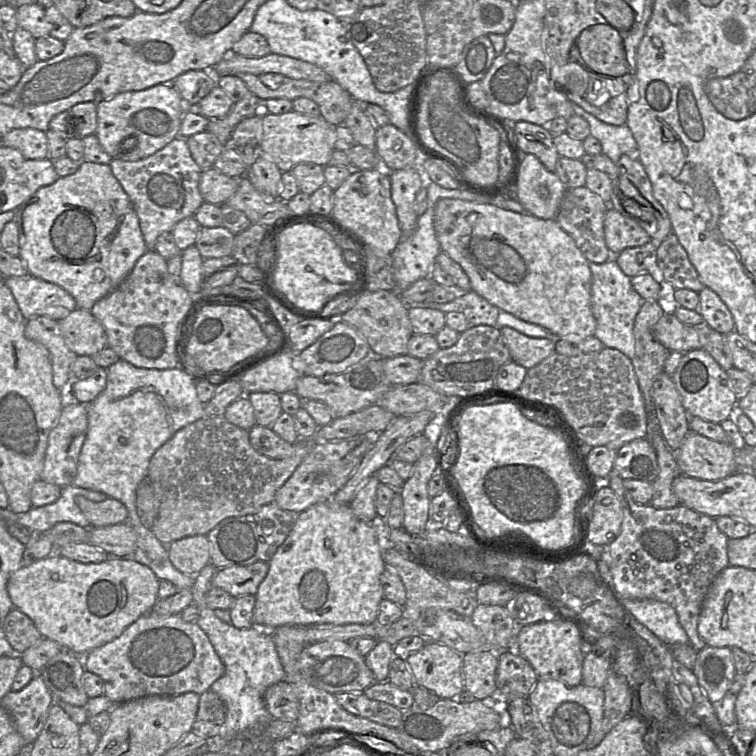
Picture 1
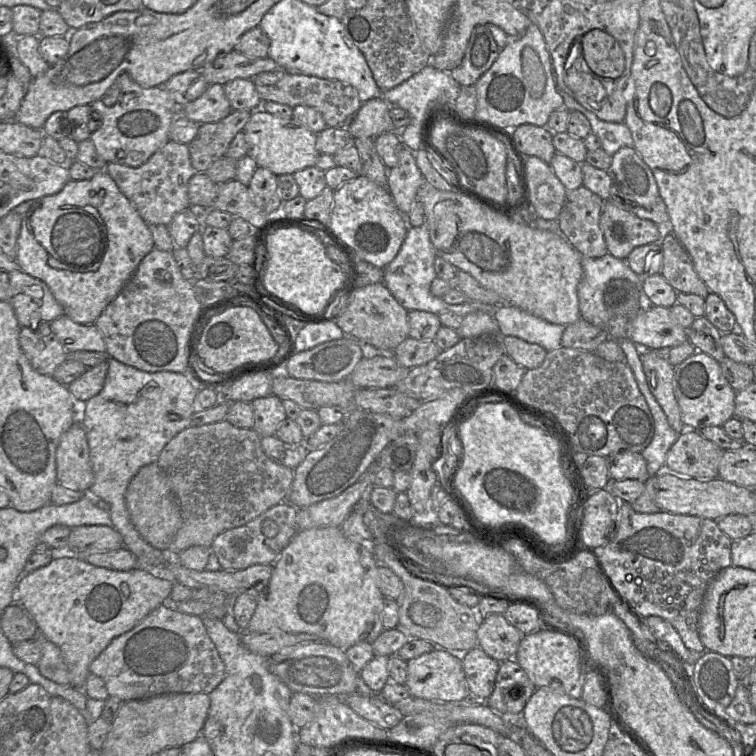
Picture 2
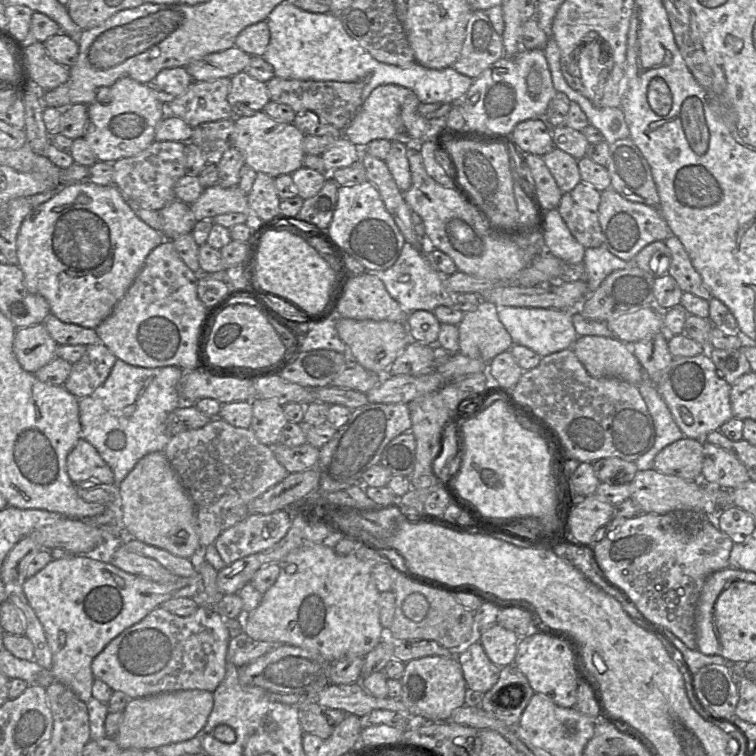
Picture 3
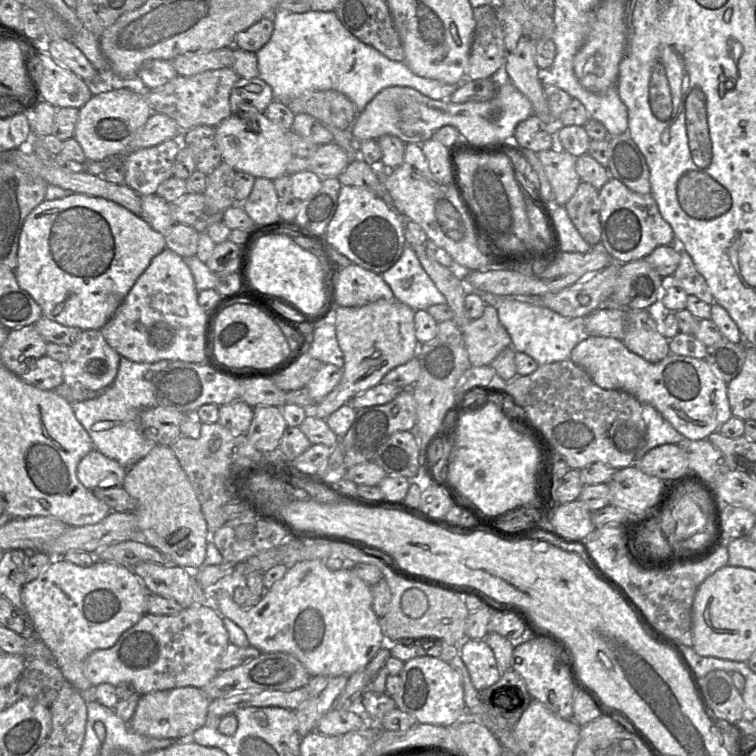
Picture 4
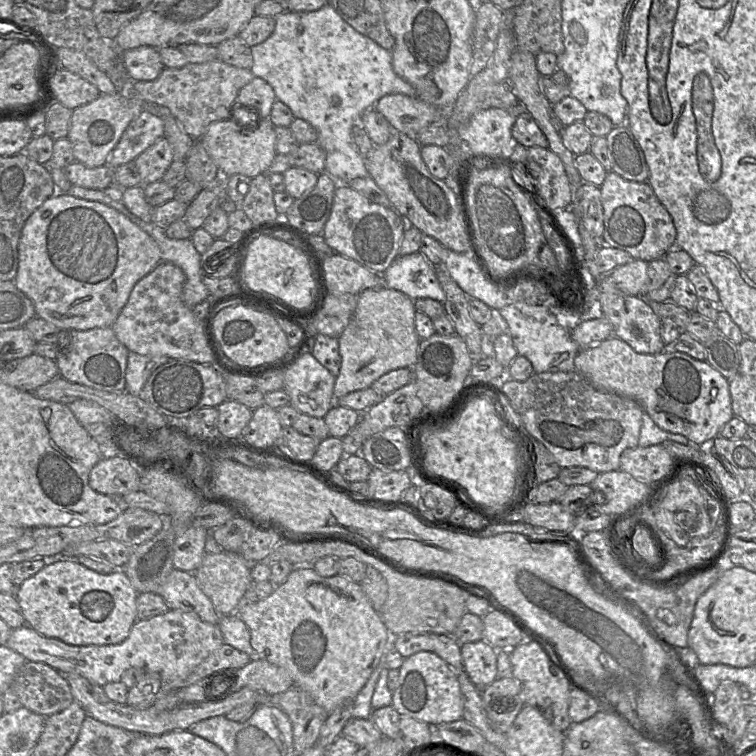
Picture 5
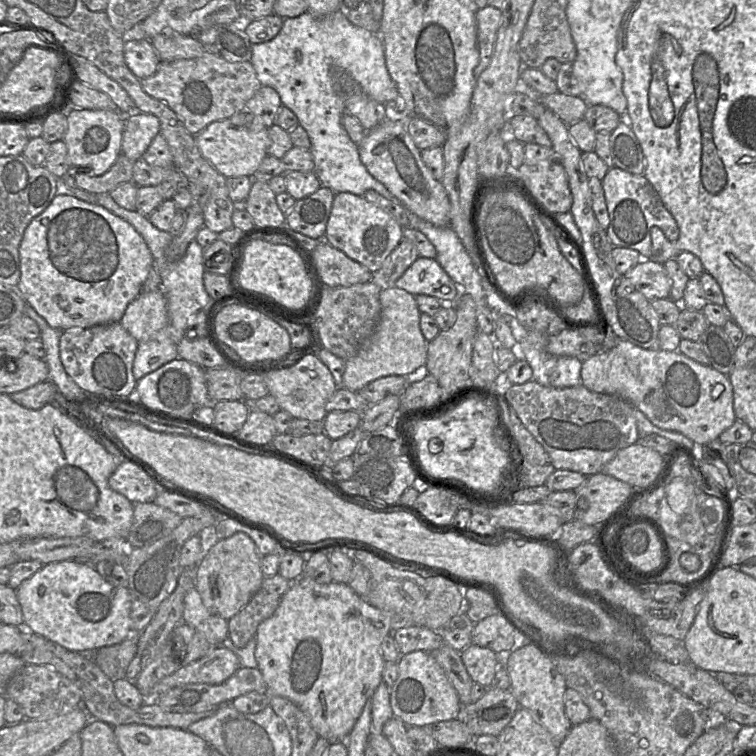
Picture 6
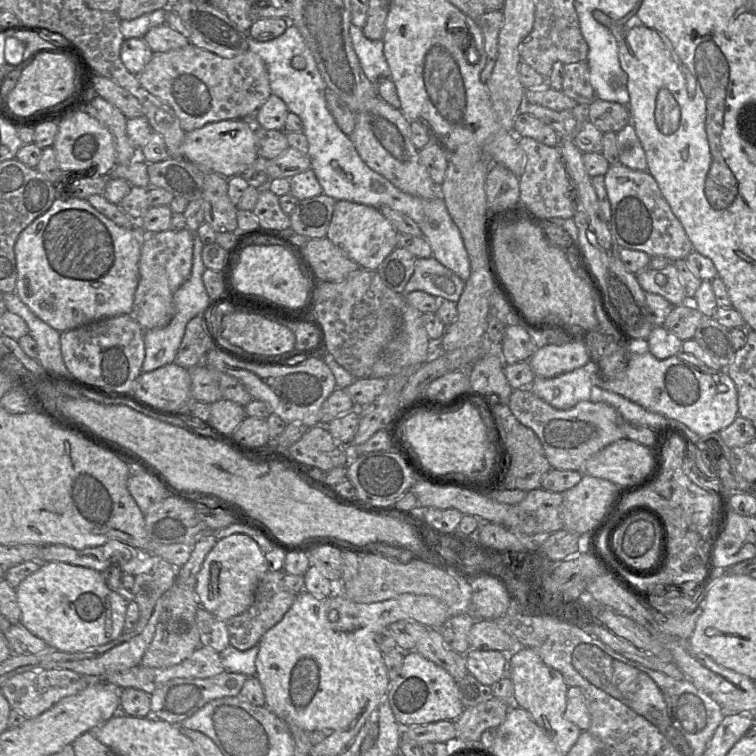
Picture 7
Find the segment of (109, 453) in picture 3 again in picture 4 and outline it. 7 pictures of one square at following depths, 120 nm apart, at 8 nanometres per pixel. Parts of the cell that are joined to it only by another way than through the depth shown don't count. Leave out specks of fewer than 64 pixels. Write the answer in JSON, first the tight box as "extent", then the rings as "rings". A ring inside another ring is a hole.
{"extent":[72,356,170,468],"rings":[[[121,356],[117,375],[109,387],[92,398],[72,404],[75,417],[89,434],[94,449],[125,468],[131,467],[145,455],[150,444],[141,432],[140,413],[157,406],[153,378],[170,362],[138,363]]]}

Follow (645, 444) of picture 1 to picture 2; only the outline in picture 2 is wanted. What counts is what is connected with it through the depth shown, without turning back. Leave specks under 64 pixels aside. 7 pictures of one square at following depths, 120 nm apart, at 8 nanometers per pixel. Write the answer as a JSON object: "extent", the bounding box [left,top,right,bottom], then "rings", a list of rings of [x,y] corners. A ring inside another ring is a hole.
{"extent":[608,451,650,482],"rings":[[[620,451],[608,457],[608,472],[612,481],[637,479],[645,482],[650,476],[642,453]]]}

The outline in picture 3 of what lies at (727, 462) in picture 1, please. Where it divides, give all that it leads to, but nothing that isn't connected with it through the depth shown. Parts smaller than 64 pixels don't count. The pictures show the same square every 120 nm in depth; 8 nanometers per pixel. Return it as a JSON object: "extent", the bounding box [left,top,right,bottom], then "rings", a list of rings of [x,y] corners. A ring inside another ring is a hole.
{"extent":[653,437,703,480],"rings":[[[684,437],[667,445],[655,456],[653,469],[686,480],[701,480],[703,461],[702,439]]]}

